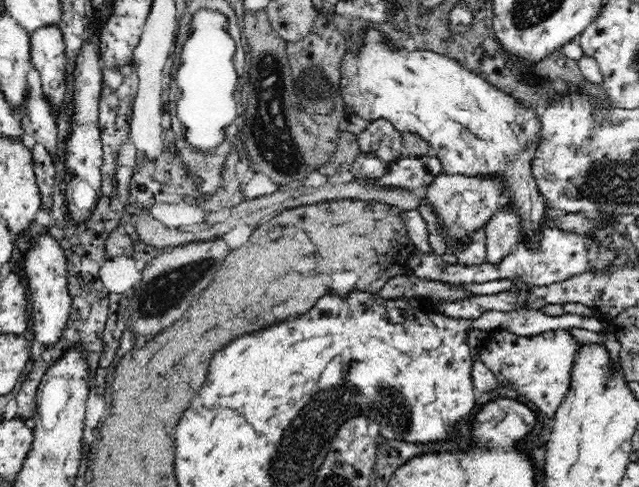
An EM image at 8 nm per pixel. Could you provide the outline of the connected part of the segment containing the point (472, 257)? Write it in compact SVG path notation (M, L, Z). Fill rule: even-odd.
M484 227L455 240L455 245L451 248L449 241L447 238L447 248L452 249L453 260L456 262L472 266L486 261L486 231L484 231Z

